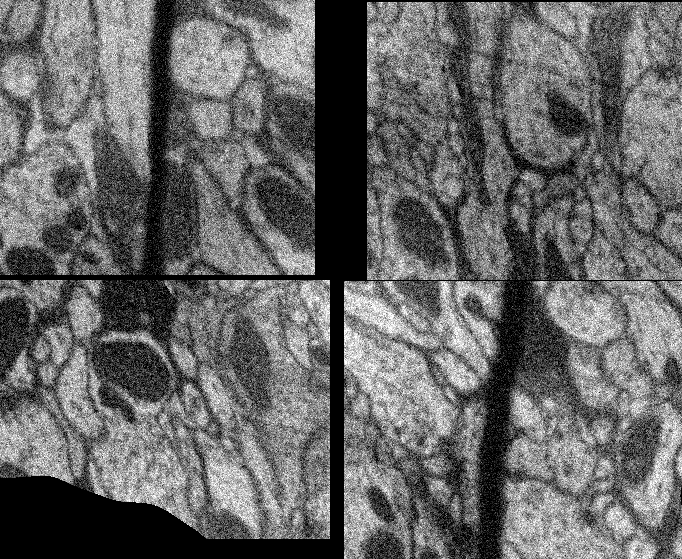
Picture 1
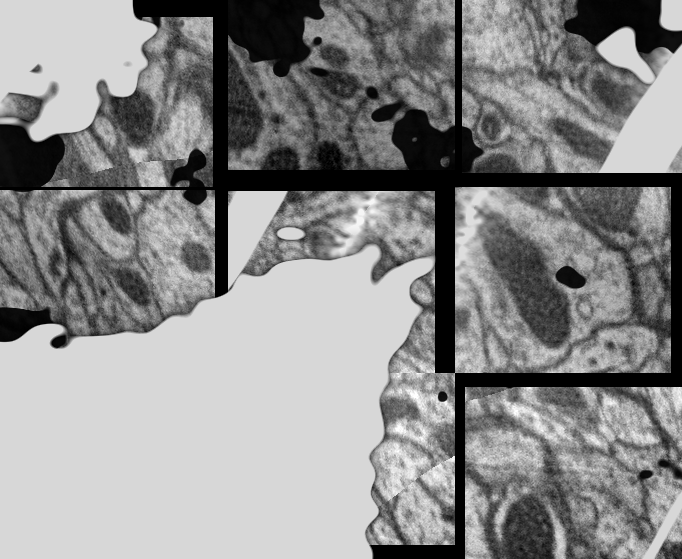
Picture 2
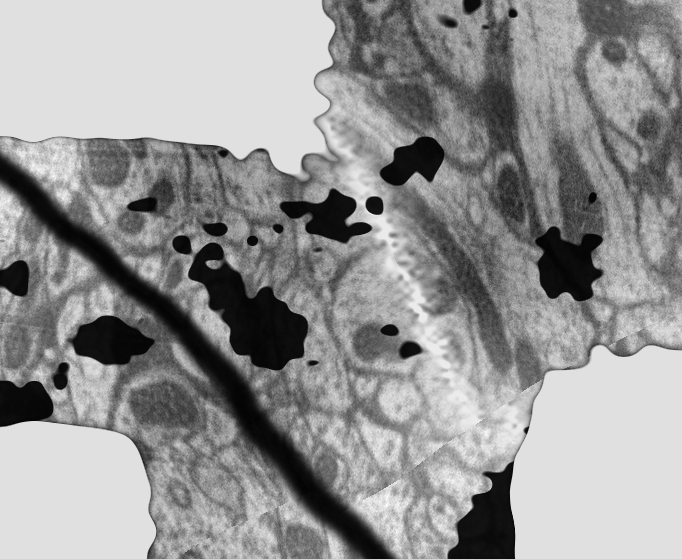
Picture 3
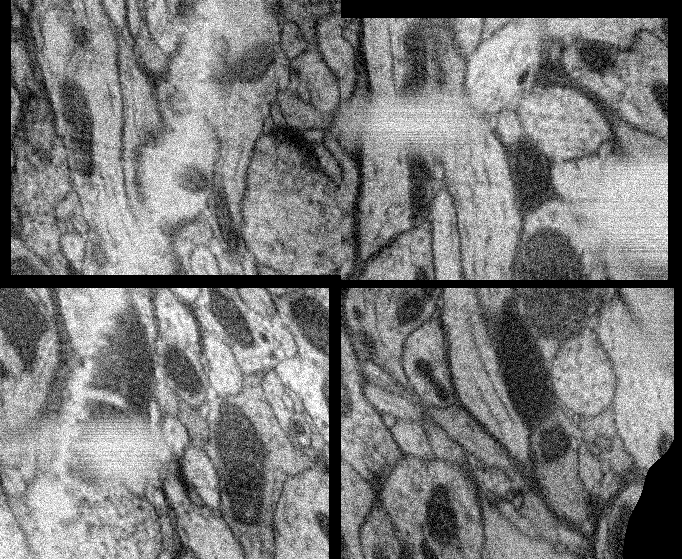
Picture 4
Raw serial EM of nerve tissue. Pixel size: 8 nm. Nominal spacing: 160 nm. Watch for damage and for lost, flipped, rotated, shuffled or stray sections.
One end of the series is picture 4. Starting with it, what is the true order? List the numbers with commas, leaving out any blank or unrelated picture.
4, 1, 3, 2

